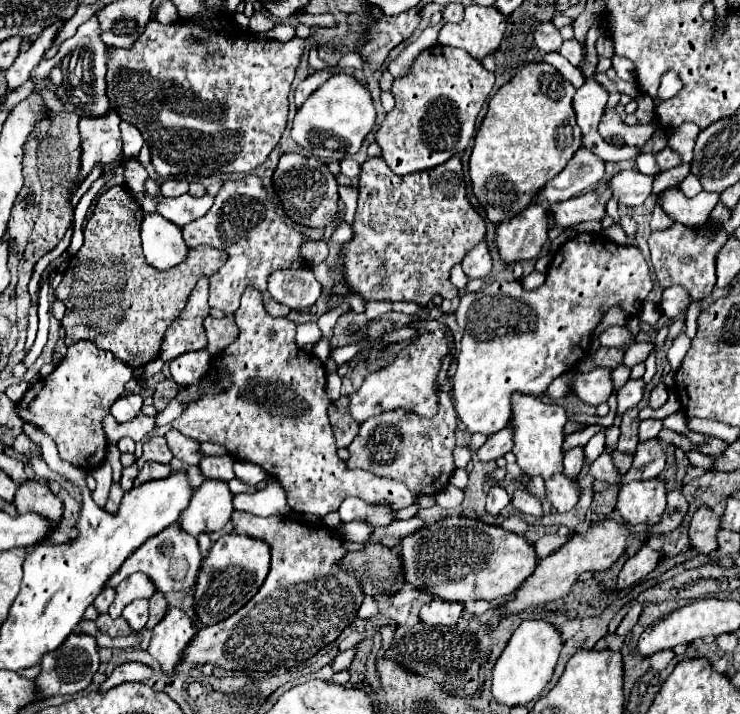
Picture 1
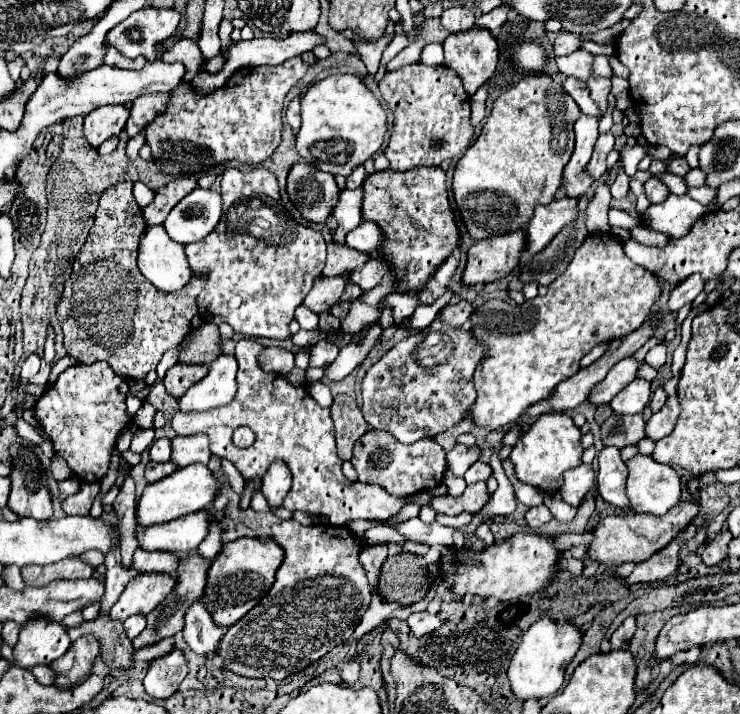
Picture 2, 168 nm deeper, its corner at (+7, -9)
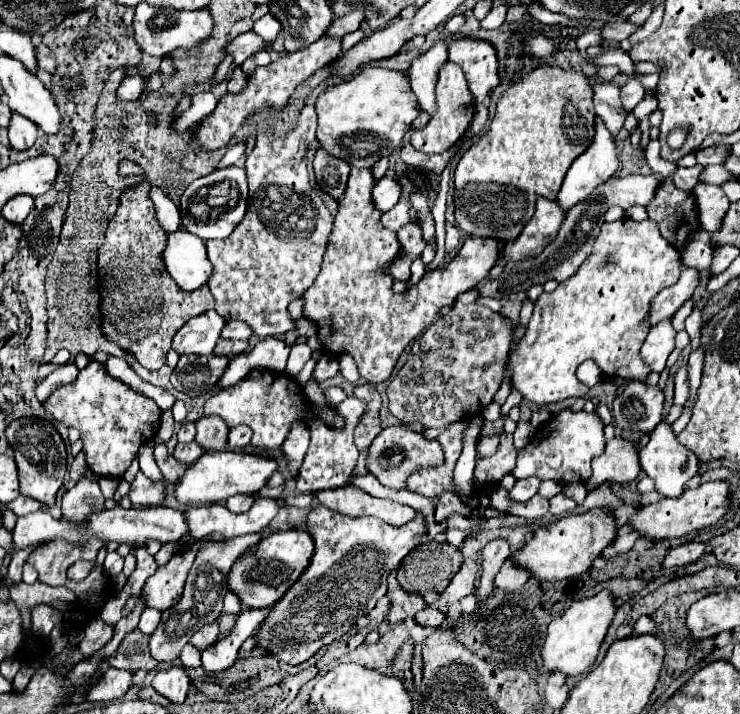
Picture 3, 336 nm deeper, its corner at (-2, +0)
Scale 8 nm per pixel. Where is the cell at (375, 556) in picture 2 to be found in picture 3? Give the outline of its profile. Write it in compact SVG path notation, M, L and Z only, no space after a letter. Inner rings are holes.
M395 573L389 575L389 593L391 593L391 609L389 609L387 619L391 625L397 625L399 621L407 617L415 617L415 613L427 605L421 595L403 591L395 579Z

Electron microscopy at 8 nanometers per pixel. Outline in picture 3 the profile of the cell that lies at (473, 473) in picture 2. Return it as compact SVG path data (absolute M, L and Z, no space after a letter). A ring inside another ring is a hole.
M571 409L559 411L545 427L541 427L531 445L523 447L513 471L515 479L537 475L541 479L553 479L557 483L585 483L591 477L591 461L605 451L605 423L597 413L573 413Z

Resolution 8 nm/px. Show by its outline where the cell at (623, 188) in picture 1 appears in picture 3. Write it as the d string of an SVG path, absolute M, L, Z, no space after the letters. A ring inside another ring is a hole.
M695 165L691 169L677 169L677 173L673 175L673 181L683 191L691 191L701 181L701 171L703 171L703 165Z

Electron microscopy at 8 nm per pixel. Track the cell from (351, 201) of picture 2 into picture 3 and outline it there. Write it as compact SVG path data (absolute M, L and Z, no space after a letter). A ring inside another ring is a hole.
M391 177L379 179L373 187L373 203L379 211L383 209L383 213L393 209L397 205L399 197L401 197L401 185Z

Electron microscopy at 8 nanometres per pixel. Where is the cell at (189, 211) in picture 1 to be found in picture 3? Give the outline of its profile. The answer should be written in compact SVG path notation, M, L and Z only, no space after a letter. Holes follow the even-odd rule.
M233 165L225 169L215 169L213 173L193 181L181 197L181 221L185 231L201 239L225 239L237 227L237 221L245 217L249 199L245 169Z

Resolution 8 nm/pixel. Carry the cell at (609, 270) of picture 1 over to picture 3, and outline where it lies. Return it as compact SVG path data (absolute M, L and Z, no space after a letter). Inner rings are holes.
M621 217L613 223L603 223L601 233L593 243L593 251L581 263L577 273L567 281L559 283L553 293L543 293L535 305L527 333L519 343L519 349L509 355L507 369L513 377L513 387L523 393L523 399L535 405L547 405L569 397L585 397L589 387L575 375L577 367L585 359L593 359L601 373L607 377L621 377L631 381L645 381L651 375L651 367L641 359L641 343L649 333L649 307L657 293L671 287L679 279L679 253L671 243L665 243L657 223L653 219L633 221Z

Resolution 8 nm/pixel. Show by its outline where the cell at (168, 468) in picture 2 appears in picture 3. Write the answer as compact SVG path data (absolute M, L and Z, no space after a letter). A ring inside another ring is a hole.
M189 441L189 443L179 443L175 447L175 459L179 459L181 463L195 463L195 459L199 459L205 451L201 451L201 447L197 447L197 441Z

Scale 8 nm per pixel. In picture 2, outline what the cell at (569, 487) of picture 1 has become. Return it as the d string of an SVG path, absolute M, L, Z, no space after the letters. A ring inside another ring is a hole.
M580 464L578 468L572 468L572 472L564 472L564 480L562 486L558 490L558 494L562 496L562 500L570 506L578 506L584 498L584 494L592 488L596 476L590 464Z

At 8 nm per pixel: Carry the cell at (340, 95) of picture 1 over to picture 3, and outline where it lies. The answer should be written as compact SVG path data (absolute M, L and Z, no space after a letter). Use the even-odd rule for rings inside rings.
M365 67L361 73L353 75L349 81L329 87L317 99L317 139L325 151L347 161L351 167L373 167L377 159L389 157L403 145L405 133L411 129L411 123L419 117L419 101L409 85L407 71L391 71L381 67Z

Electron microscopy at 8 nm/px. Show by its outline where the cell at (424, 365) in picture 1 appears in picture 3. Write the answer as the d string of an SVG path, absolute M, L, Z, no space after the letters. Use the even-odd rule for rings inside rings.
M457 301L451 307L451 317L447 315L443 321L433 323L419 339L413 341L407 363L387 383L389 411L403 423L421 423L423 427L437 427L437 429L445 429L449 423L481 413L493 401L497 389L503 383L505 363L511 353L511 343L513 343L513 325L505 321L505 315L493 313L489 307L479 303L463 305L461 301Z

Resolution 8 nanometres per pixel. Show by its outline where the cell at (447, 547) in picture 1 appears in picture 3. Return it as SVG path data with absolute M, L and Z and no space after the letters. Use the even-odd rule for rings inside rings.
M595 507L581 515L565 515L557 523L549 523L535 531L533 539L525 543L525 547L513 555L521 567L529 569L537 581L561 581L569 577L579 577L589 571L593 561L601 557L601 553L615 541L617 537L617 519L611 511Z

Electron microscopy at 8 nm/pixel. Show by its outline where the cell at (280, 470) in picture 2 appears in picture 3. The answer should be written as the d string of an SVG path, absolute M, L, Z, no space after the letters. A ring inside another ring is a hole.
M297 421L291 425L291 431L283 443L283 453L285 453L291 473L299 471L307 447L309 447L309 427L305 427L305 423Z

